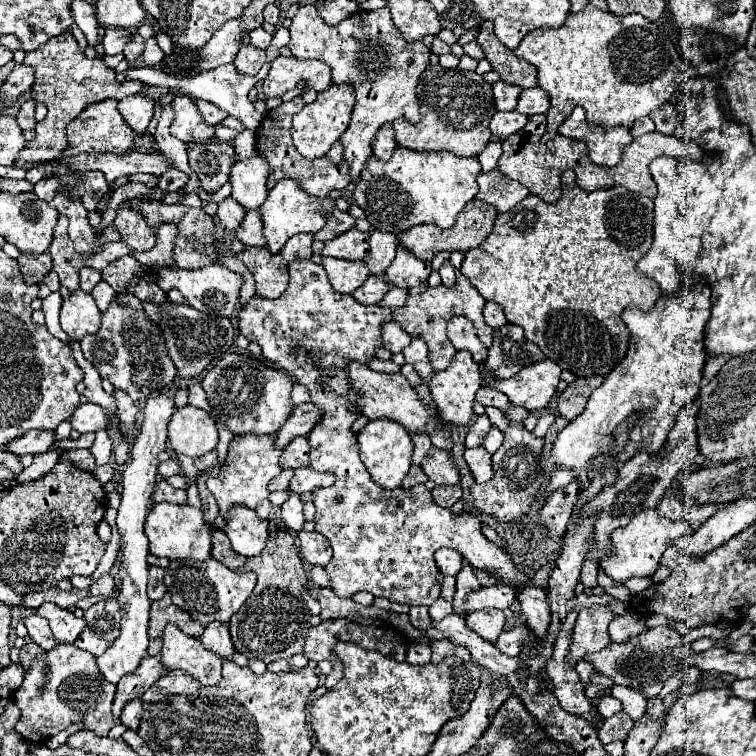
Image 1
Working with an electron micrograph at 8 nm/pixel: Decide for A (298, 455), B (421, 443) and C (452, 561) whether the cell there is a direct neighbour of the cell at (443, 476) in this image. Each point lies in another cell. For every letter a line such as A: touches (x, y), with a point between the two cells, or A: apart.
A: apart
B: touches (426, 456)
C: apart

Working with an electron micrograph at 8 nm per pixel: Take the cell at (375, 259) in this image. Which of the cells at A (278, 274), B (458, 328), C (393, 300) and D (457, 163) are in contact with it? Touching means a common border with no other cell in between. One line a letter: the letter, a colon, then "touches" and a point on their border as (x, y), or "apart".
A: apart
B: apart
C: apart
D: touches (384, 230)

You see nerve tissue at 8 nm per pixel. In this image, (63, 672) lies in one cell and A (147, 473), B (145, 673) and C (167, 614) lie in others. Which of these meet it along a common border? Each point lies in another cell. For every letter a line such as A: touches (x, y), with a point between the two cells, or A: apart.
A: touches (102, 674)
B: touches (112, 704)
C: apart

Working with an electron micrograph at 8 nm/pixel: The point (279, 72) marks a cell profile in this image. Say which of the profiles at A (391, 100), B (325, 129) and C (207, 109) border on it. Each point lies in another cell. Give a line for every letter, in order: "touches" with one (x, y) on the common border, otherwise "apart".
A: touches (319, 60)
B: touches (325, 90)
C: apart

